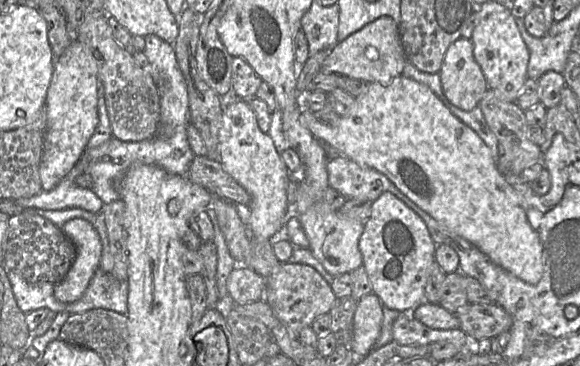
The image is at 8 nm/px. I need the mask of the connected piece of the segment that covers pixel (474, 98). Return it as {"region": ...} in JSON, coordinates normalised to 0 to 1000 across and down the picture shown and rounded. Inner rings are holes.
{"region":[[[790,104],[772,128],[757,194],[771,270],[803,303],[824,290],[841,243],[816,134],[810,107]]]}

